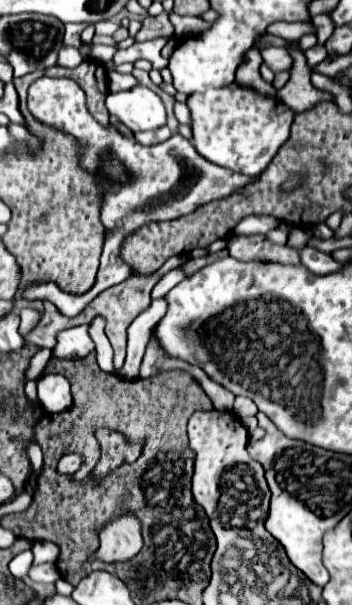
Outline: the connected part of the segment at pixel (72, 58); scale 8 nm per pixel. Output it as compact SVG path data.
M64 45L60 49L60 55L58 55L58 65L60 67L78 67L82 61L84 61L84 57L82 57L82 53L80 53L78 47Z

